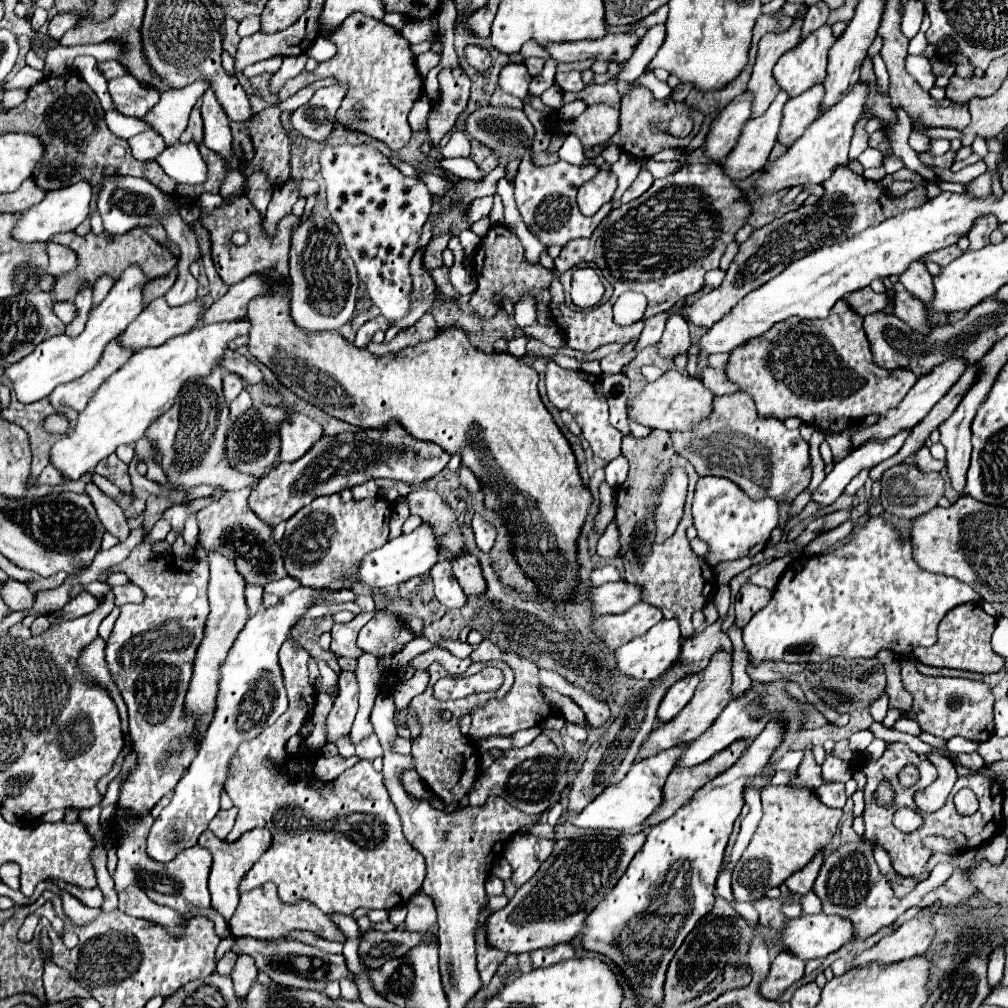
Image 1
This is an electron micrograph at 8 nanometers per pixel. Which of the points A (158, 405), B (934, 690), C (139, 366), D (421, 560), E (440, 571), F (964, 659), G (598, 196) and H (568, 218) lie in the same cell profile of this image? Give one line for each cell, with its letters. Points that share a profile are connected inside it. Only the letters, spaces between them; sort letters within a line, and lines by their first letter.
A C
B
D
E
F
G
H

